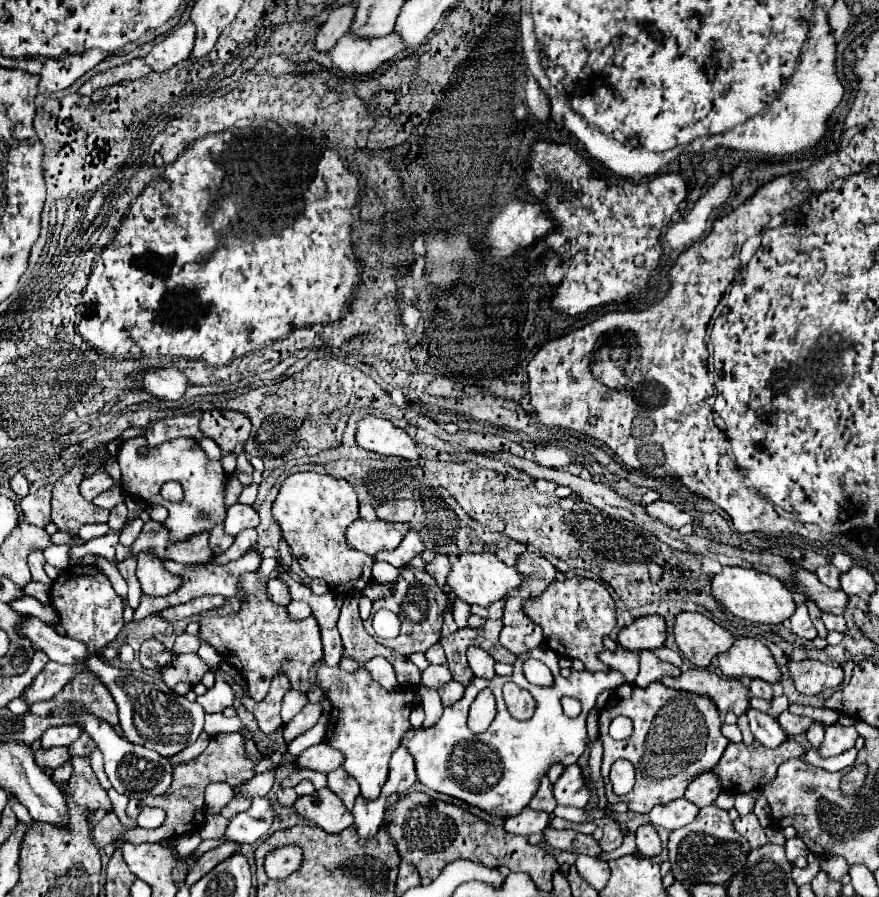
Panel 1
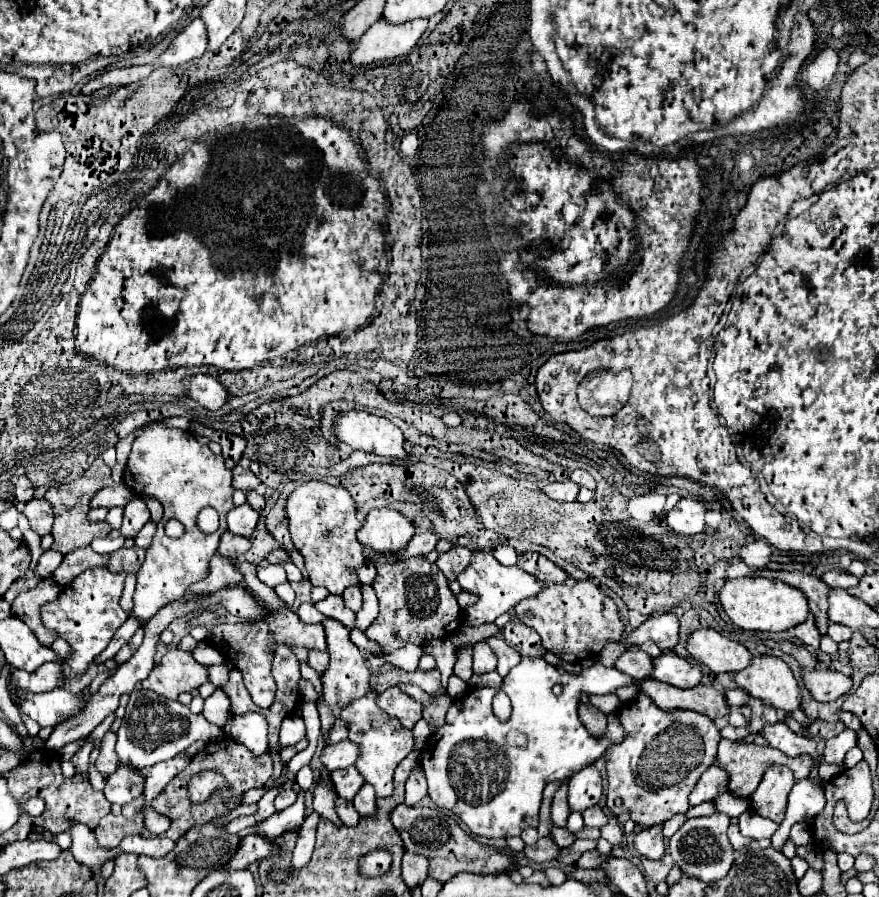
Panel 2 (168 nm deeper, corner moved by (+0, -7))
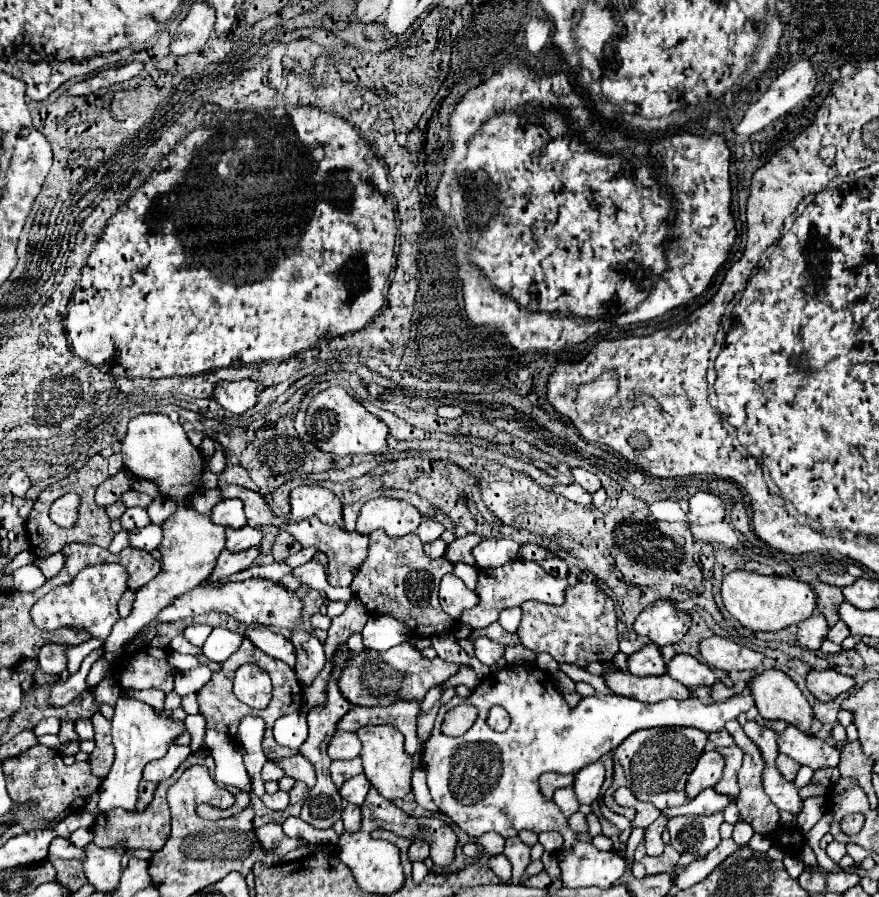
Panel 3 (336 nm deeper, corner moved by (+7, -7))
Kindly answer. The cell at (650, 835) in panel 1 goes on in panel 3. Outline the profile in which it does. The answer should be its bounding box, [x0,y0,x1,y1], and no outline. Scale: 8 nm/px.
[644,816,664,856]

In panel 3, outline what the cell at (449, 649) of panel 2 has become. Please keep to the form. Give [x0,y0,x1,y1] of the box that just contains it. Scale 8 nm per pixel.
[336,700,422,756]

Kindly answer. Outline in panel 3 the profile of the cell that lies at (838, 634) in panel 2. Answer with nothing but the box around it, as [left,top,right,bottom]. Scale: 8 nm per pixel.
[828,622,850,644]

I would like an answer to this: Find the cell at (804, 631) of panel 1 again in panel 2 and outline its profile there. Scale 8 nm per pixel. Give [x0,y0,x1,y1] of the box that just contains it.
[795,614,821,650]

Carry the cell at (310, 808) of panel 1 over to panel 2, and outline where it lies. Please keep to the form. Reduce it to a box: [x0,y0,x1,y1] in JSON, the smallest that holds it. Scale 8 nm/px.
[335,798,361,826]

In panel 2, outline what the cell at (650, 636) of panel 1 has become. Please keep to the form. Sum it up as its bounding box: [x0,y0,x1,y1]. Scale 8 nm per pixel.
[627,614,679,652]

